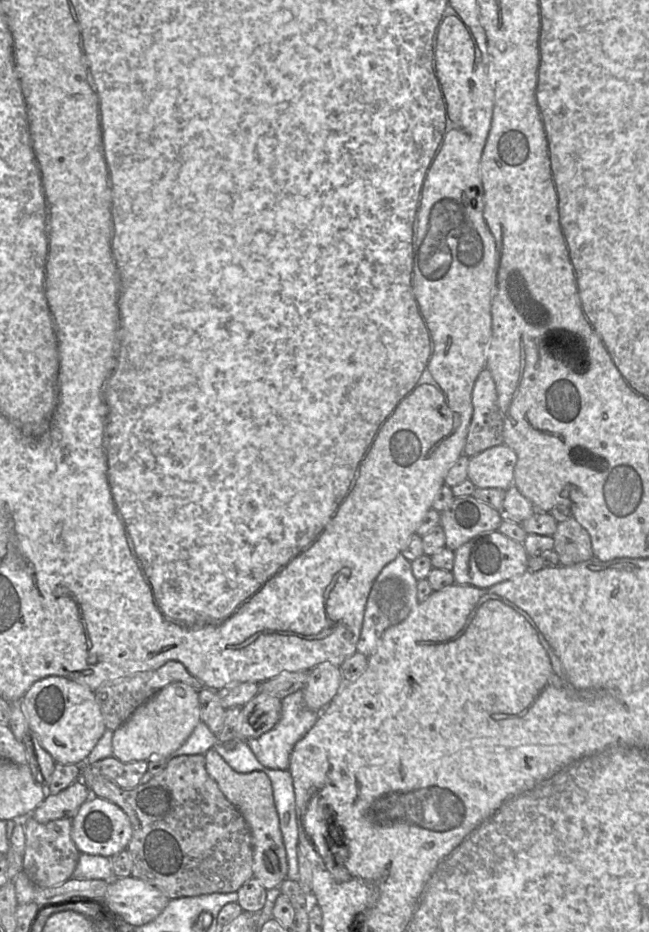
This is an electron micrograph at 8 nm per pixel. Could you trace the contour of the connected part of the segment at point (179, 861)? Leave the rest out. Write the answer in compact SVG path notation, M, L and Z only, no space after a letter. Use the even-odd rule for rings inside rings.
M182 755L178 757L170 756L167 760L166 768L159 774L153 776L148 782L142 783L133 789L123 789L115 783L98 775L90 765L81 767L80 779L96 797L108 800L119 806L129 817L132 826L132 837L126 848L133 859L133 869L131 876L141 879L157 889L159 889L168 899L181 897L203 896L213 893L232 893L248 880L253 878L253 847L250 828L239 812L239 810L225 797L216 781L206 770L206 760L204 755Z

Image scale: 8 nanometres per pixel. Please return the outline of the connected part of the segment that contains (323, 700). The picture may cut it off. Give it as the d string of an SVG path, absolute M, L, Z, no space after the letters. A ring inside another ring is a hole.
M320 664L308 673L303 688L305 705L315 711L322 712L334 699L343 686L341 672L338 666Z

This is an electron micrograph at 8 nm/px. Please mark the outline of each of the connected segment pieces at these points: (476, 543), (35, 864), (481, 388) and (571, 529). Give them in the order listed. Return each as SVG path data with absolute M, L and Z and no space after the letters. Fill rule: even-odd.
M493 531L479 535L458 547L454 551L451 572L457 584L488 588L524 574L527 571L528 559L523 543Z
M29 815L21 823L25 833L22 871L30 881L37 887L51 887L71 879L81 854L71 838L71 820L58 819L40 823Z
M483 369L473 386L473 414L468 427L463 454L472 457L504 443L504 425L498 406L496 386L487 369Z
M573 516L559 522L552 537L553 550L559 556L559 565L574 565L594 557L589 533Z

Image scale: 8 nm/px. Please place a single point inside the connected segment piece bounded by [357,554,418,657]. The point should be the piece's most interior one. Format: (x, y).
(393, 595)

